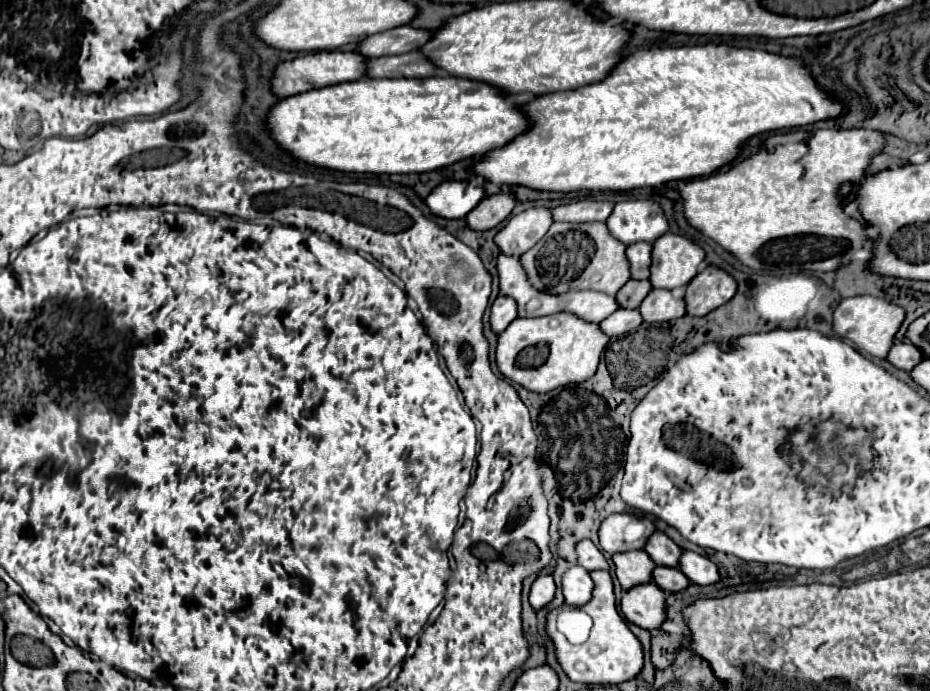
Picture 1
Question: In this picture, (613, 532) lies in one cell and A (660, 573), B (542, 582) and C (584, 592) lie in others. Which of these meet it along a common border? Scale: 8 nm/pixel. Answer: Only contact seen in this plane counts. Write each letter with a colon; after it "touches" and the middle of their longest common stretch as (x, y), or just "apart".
A: apart
B: apart
C: apart

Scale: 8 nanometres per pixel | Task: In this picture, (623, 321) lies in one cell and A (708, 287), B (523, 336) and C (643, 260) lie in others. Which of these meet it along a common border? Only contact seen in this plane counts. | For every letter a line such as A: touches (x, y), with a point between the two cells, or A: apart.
A: apart
B: touches (603, 331)
C: apart

